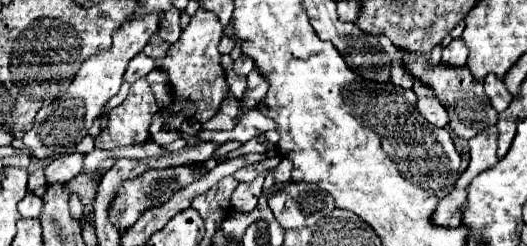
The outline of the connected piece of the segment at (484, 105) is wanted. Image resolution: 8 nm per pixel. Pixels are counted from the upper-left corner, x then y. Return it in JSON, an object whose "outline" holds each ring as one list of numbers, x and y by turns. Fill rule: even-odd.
{"outline":[[400,51,404,61,406,61,406,69,416,77,420,79,422,83,430,85,436,93,436,99,446,107,448,111,448,117,450,117,450,123,448,127,462,139,470,139,474,135,478,135,482,129,486,127,492,127,496,125,496,119,498,119,498,113,496,109,490,105,488,97,484,95,484,87,482,87,482,81,474,79,472,73,466,69,466,67,446,67,446,65,438,65,438,67,430,67,426,63,426,55,416,55,416,53,406,53,406,51]]}

